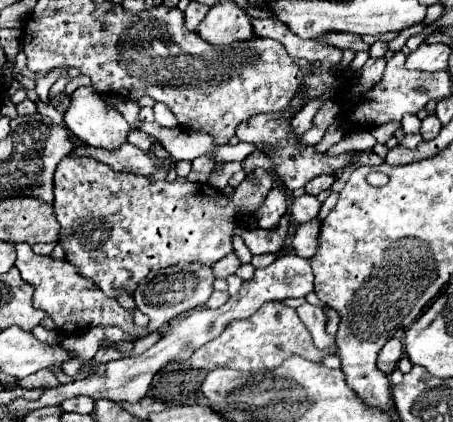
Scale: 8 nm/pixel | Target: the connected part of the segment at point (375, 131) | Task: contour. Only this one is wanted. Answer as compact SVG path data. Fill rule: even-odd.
M388 122L388 124L382 124L382 126L376 126L376 128L372 128L372 136L380 142L380 144L386 144L392 136L394 136L394 132L400 128L400 124L396 124L396 122Z

